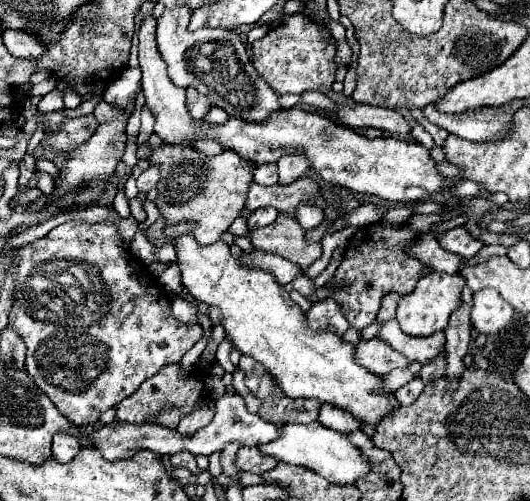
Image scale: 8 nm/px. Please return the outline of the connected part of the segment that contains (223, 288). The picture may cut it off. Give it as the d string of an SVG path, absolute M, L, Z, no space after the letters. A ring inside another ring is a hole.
M193 236L175 238L177 244L177 264L181 268L183 286L189 294L205 304L219 306L223 314L225 332L233 338L233 344L241 354L247 354L261 362L277 380L277 384L285 390L289 398L317 398L319 402L329 402L337 408L349 410L363 426L377 426L385 416L393 412L389 404L391 394L381 394L379 388L383 384L383 376L369 374L363 366L355 362L355 346L343 342L333 330L311 330L307 324L307 314L289 298L289 292L277 284L273 274L267 274L259 268L245 268L237 258L229 254L229 246L225 242L215 242L211 246L199 246Z

